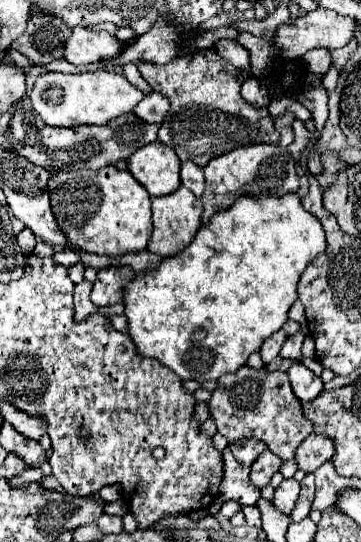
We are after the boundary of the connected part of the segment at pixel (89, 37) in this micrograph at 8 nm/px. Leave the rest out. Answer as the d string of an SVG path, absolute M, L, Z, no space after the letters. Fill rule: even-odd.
M75 27L71 31L71 37L65 43L63 59L73 65L85 65L93 67L99 65L103 59L111 59L119 55L123 49L123 43L119 43L109 33L97 33L91 27Z

